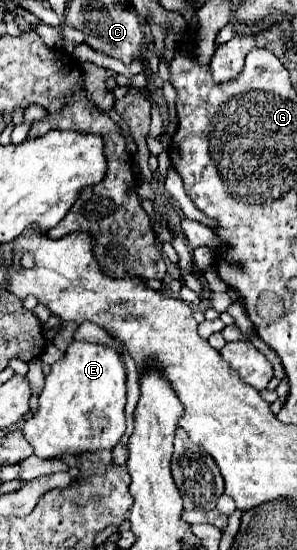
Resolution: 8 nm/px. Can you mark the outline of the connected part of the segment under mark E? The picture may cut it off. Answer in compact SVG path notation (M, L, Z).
M73 339L63 359L51 365L39 395L37 413L25 421L23 435L37 457L113 449L125 433L125 367L121 355L107 345Z

